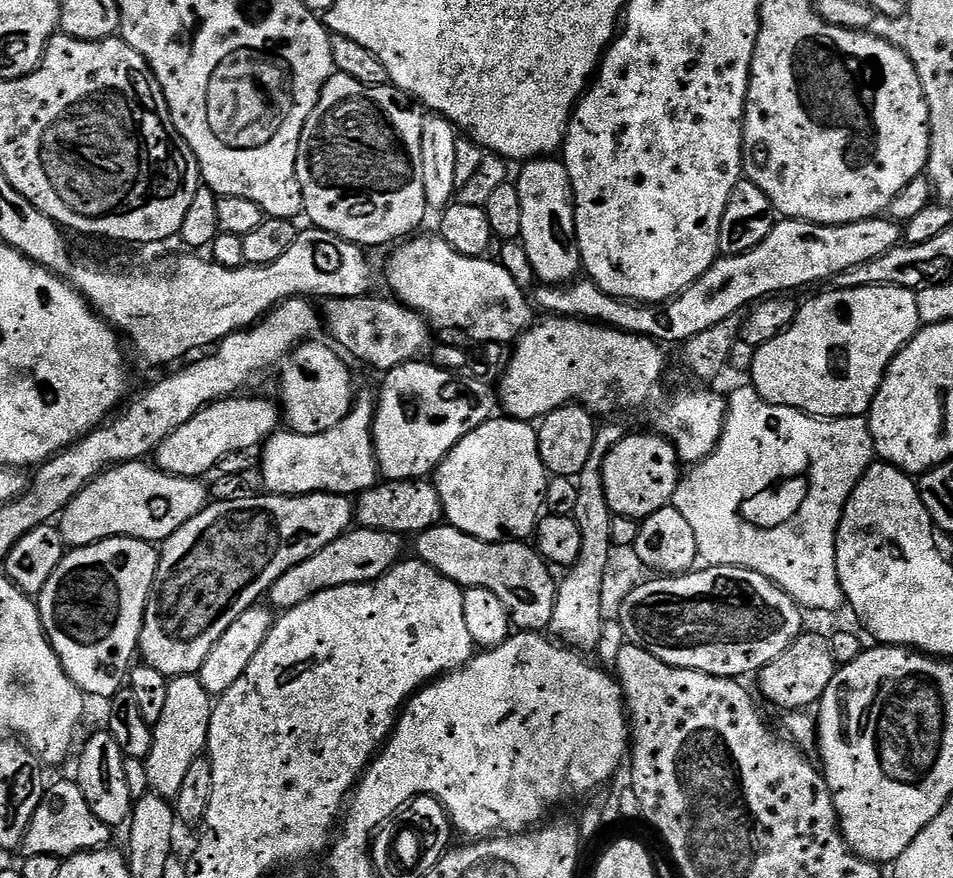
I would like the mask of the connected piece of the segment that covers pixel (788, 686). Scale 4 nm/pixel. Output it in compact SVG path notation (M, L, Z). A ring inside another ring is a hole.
M811 630L805 631L793 644L774 662L770 662L765 668L760 669L760 692L776 708L784 708L785 713L808 710L819 705L820 700L826 694L826 686L830 686L830 678L834 678L837 665L834 662L834 654L830 650L828 636L819 636Z

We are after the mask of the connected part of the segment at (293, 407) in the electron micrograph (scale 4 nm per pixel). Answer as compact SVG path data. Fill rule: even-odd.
M316 343L299 344L282 365L284 385L280 388L281 401L279 400L282 405L282 420L291 431L303 436L322 434L338 426L338 422L348 416L354 403L352 376L348 373L347 366L336 357L337 349L327 343Z

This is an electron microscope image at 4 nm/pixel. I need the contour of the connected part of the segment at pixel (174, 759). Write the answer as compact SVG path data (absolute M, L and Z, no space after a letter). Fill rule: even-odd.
M199 675L173 676L169 679L166 706L162 710L162 718L158 718L152 728L150 754L144 761L148 787L155 795L175 798L190 766L205 755L213 707L213 697L202 686Z

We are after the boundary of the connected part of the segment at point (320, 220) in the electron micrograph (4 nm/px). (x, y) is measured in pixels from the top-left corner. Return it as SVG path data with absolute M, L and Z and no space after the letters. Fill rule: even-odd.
M333 74L324 83L322 94L310 114L306 118L306 126L302 130L302 138L298 146L298 162L296 163L296 177L302 186L302 198L304 199L303 215L308 216L307 223L313 228L321 228L338 238L342 238L351 244L359 244L365 250L380 248L383 244L388 244L391 240L395 242L403 241L411 237L417 231L416 227L424 220L424 215L430 212L426 202L426 192L422 190L422 126L426 112L423 107L418 106L407 92L395 86L385 86L383 88L371 88L362 82L354 82L354 78Z

